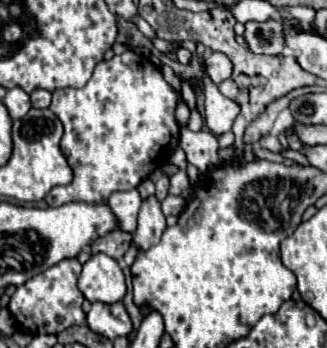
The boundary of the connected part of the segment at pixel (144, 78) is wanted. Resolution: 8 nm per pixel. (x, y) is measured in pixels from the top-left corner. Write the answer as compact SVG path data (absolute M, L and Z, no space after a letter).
M134 51L114 55L110 61L100 61L82 89L56 89L52 93L50 111L58 115L64 125L62 153L74 173L70 185L54 187L46 195L48 207L58 207L72 201L84 201L92 205L108 203L114 191L128 191L140 185L154 169L166 163L168 155L178 147L180 125L176 121L174 109L178 105L178 93L164 81L158 67Z

